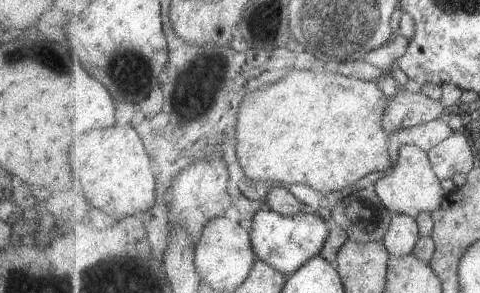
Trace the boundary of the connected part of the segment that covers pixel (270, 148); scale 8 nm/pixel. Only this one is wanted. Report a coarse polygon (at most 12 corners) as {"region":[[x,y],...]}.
{"region":[[293,71],[248,93],[243,175],[338,192],[451,111]]}

